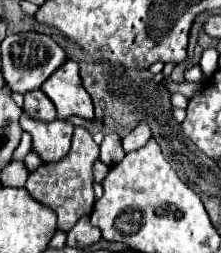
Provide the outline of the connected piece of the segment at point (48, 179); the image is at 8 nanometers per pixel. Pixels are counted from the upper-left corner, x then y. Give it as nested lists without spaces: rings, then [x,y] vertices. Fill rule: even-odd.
[[[76,127],[72,137],[72,149],[68,151],[68,155],[58,163],[44,163],[34,173],[28,175],[28,181],[26,181],[28,193],[38,203],[50,207],[56,213],[58,231],[68,233],[70,227],[74,227],[74,223],[82,215],[90,215],[94,205],[92,165],[96,159],[98,159],[98,145],[92,141],[92,135],[84,127]]]

